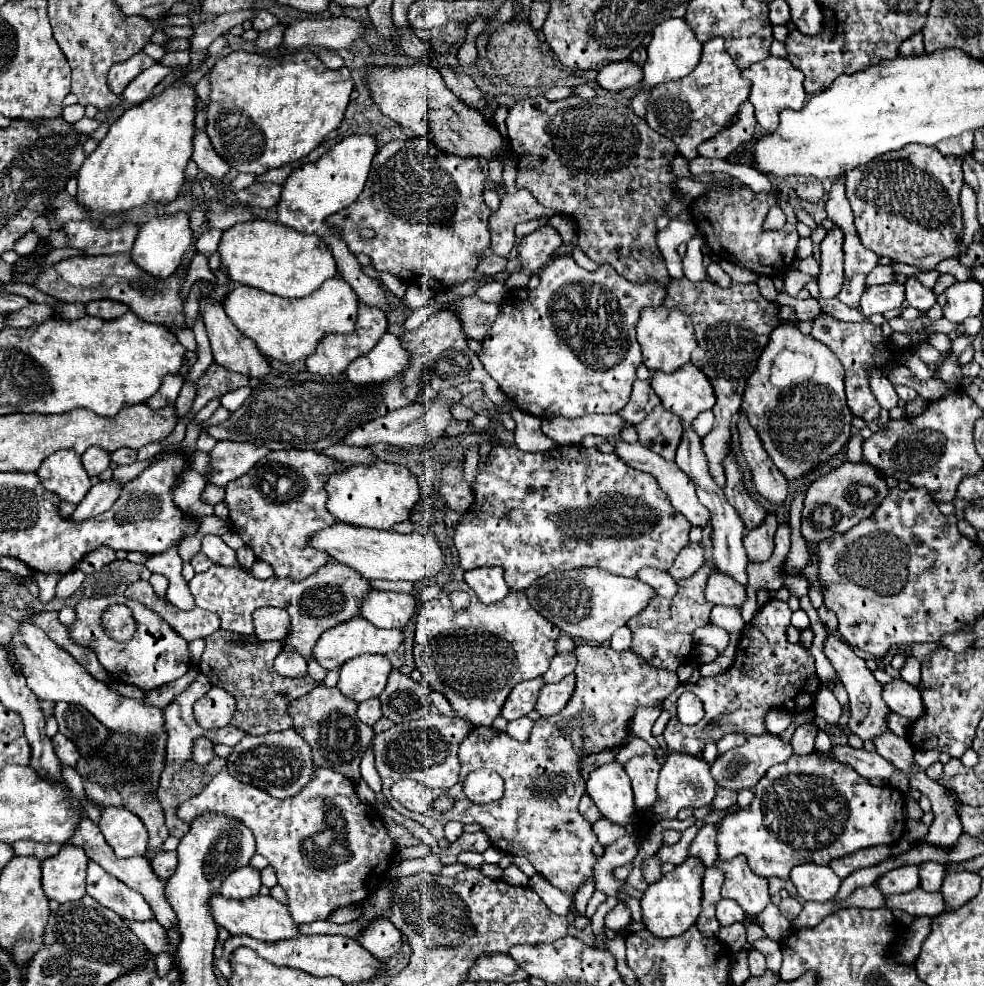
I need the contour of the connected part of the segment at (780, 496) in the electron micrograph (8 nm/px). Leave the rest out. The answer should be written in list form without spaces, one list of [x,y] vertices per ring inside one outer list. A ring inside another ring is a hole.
[[[739,411],[739,439],[741,439],[741,451],[749,463],[749,471],[753,475],[753,485],[757,493],[767,499],[775,507],[783,507],[789,497],[789,483],[787,479],[773,467],[773,461],[769,461],[769,455],[765,453],[759,435],[749,425],[747,413]]]

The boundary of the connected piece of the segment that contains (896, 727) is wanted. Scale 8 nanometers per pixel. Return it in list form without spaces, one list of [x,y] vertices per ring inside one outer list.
[[[891,713],[891,717],[889,717],[889,727],[891,727],[891,731],[893,731],[895,735],[905,737],[905,731],[909,729],[909,721],[907,721],[905,717],[897,715],[897,713]]]

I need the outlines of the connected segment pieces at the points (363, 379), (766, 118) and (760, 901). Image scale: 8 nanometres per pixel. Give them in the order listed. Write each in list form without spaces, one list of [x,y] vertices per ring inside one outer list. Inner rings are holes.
[[[385,333],[367,355],[359,357],[351,367],[347,367],[345,375],[355,385],[387,383],[393,377],[405,373],[409,359],[411,355],[403,347],[401,339],[393,333]]]
[[[767,57],[759,63],[753,63],[749,69],[743,71],[743,77],[751,81],[751,95],[749,101],[755,107],[755,119],[757,123],[769,133],[777,129],[779,123],[779,113],[783,109],[801,109],[805,105],[807,93],[803,89],[803,75],[797,71],[787,59],[777,59],[777,57]]]
[[[737,855],[729,861],[717,859],[715,869],[725,873],[725,883],[721,895],[727,899],[735,899],[747,913],[747,917],[755,917],[769,903],[767,879],[749,871],[745,855]]]

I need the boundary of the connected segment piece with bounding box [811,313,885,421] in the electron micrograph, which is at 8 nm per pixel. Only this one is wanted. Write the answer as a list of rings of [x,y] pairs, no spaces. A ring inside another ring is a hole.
[[[819,313],[813,319],[811,335],[813,335],[813,339],[825,343],[837,355],[837,359],[843,363],[843,367],[845,367],[845,393],[847,393],[847,403],[849,403],[849,409],[853,411],[853,415],[863,417],[865,421],[873,421],[879,415],[881,405],[877,403],[875,395],[871,393],[867,371],[875,365],[873,363],[875,345],[885,341],[881,327],[871,325],[871,323],[843,323],[829,313]]]

